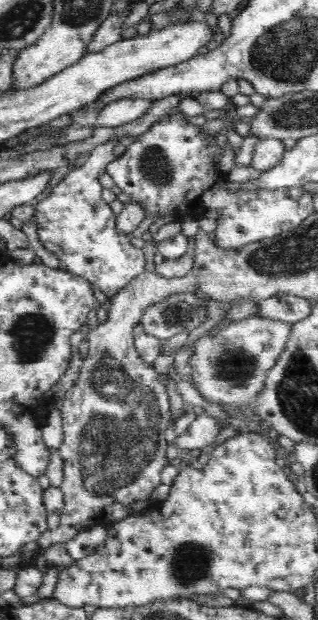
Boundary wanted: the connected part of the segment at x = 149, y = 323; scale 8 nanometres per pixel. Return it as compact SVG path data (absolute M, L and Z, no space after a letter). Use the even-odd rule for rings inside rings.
M185 291L183 293L173 293L171 297L167 299L159 299L155 301L153 305L149 305L142 315L142 325L145 332L151 336L157 337L157 339L165 340L171 336L177 336L182 331L191 332L195 328L199 327L201 323L206 321L205 318L205 304L207 300L200 300L195 294L195 291Z

